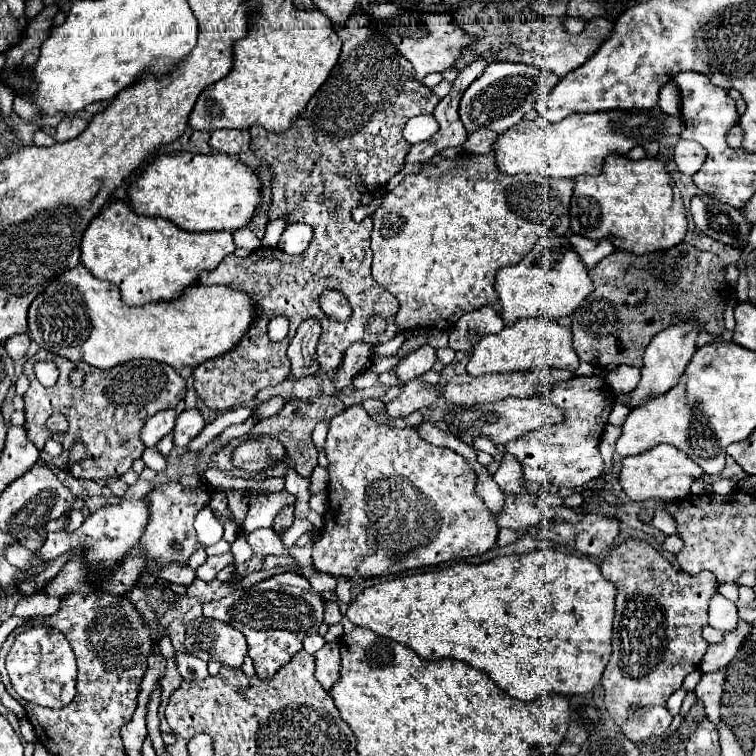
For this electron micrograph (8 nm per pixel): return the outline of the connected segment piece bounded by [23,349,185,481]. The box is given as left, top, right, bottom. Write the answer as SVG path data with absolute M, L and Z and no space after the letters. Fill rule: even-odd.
M47 349L37 351L33 357L29 357L23 365L23 373L29 377L31 387L27 389L23 401L25 401L25 431L29 435L29 441L41 451L41 459L47 465L55 465L59 469L67 469L69 475L83 481L103 481L103 479L119 479L123 473L127 473L135 459L141 459L143 455L143 441L141 441L141 427L145 421L169 407L175 407L185 397L185 379L169 365L141 359L141 361L129 361L125 365L117 365L109 371L101 371L93 365L85 363L73 363L61 355L49 353ZM39 359L55 361L59 367L59 379L53 387L43 387L33 373L33 363ZM81 367L87 375L83 387L69 391L69 369ZM51 413L63 413L69 421L69 431L63 435L53 435L45 427L45 421ZM55 439L63 445L63 453L59 457L51 457L43 451L45 441ZM75 441L83 441L87 445L87 459L81 463L69 463L69 447Z

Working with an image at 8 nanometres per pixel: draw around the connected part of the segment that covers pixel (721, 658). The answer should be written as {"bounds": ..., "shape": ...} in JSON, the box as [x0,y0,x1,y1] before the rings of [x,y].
{"bounds":[699,621,753,673],"shape":[[[739,621],[737,629],[735,631],[727,631],[723,641],[721,643],[713,643],[709,645],[699,669],[703,673],[713,673],[713,671],[721,671],[729,665],[729,661],[733,659],[733,655],[737,653],[741,641],[751,633],[753,625],[751,623],[745,623],[745,621]]]}

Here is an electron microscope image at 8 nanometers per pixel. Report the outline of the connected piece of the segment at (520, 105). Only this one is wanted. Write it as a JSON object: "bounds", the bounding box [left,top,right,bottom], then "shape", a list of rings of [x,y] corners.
{"bounds":[459,63,557,133],"shape":[[[489,63],[487,69],[477,77],[469,89],[463,93],[459,117],[467,131],[475,131],[479,127],[491,129],[495,133],[503,133],[509,127],[517,125],[525,113],[529,113],[537,99],[553,89],[557,77],[549,71],[535,69],[531,65],[521,63]]]}

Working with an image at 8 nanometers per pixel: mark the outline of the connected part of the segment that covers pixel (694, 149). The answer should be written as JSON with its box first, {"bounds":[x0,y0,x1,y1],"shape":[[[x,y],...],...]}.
{"bounds":[673,139,703,175],"shape":[[[679,139],[679,143],[675,145],[673,159],[675,159],[681,173],[695,175],[703,165],[703,147],[695,141]]]}

